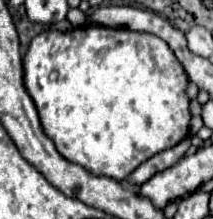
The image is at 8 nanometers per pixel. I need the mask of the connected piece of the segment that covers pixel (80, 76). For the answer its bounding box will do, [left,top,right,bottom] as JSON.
[23,25,189,181]

